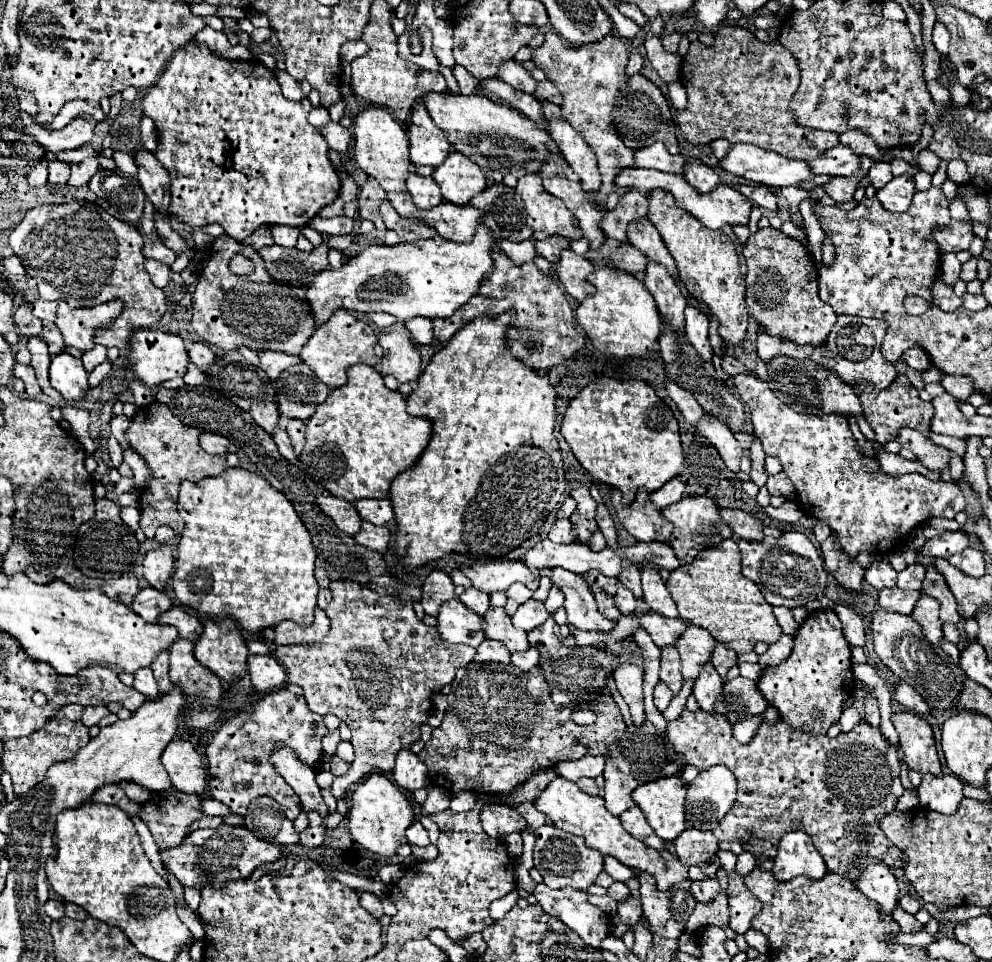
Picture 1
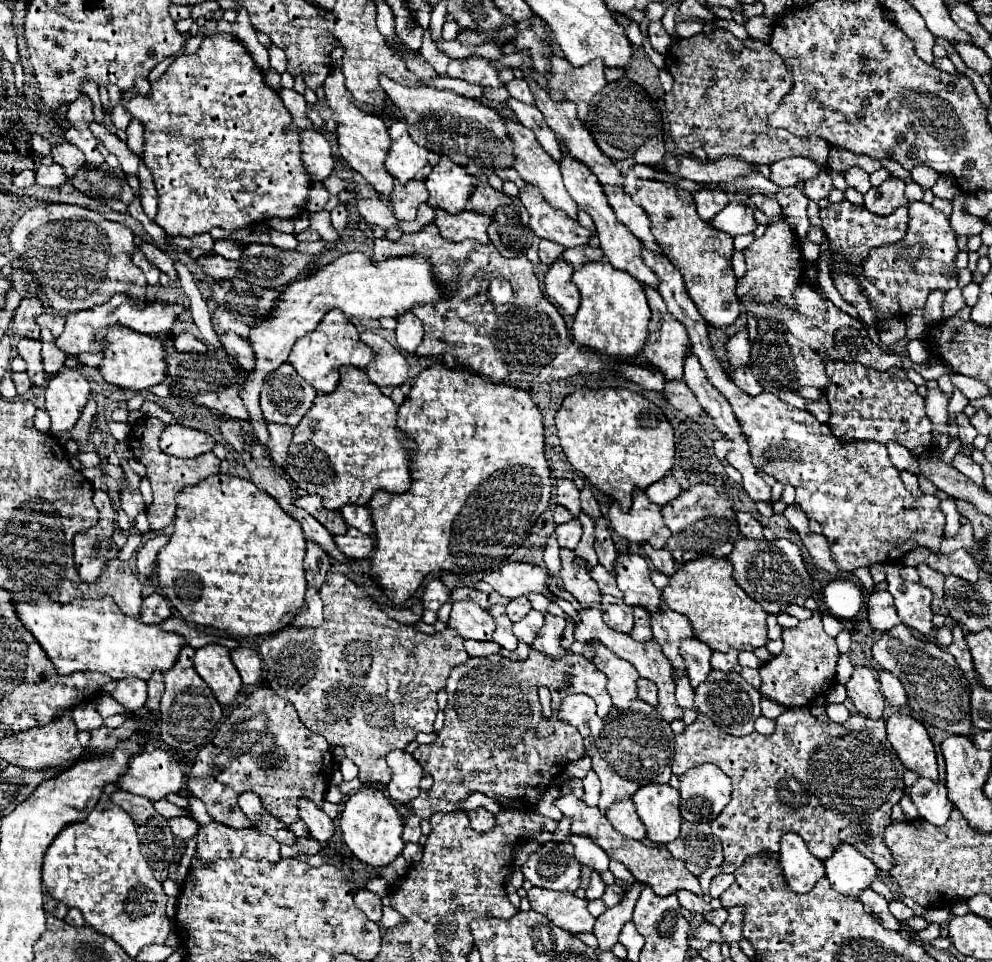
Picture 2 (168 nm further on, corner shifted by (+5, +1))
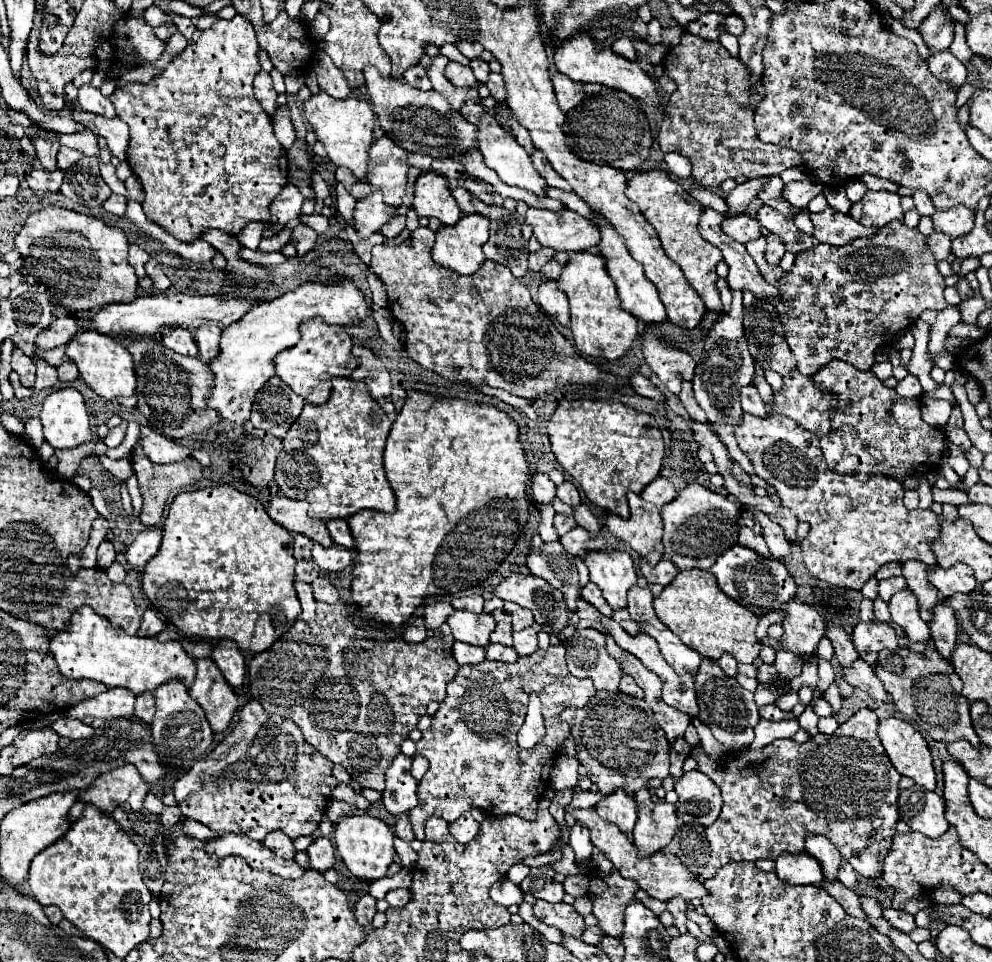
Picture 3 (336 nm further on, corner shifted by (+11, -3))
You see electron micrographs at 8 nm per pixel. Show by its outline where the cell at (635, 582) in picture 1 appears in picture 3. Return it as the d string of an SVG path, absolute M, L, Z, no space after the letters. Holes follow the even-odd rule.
M578 505L578 507L574 507L574 519L576 519L576 523L580 525L580 527L584 527L592 537L596 537L598 533L600 533L600 525L598 525L598 519L594 517L594 513L590 511L590 507L588 505Z

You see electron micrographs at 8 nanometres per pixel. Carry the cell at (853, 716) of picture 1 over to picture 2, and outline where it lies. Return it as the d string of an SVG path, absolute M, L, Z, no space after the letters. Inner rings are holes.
M828 704L826 707L826 715L832 723L844 723L850 717L849 710L844 704Z

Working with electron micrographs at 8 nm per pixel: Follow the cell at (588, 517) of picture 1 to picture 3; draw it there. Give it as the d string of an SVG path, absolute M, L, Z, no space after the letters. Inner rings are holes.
M542 473L534 475L534 479L532 479L532 497L538 503L552 505L552 501L556 499L556 485L550 481L548 475L542 475Z

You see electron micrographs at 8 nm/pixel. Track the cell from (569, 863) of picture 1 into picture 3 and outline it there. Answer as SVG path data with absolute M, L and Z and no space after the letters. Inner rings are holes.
M548 863L548 865L542 865L542 867L532 867L528 877L522 881L520 889L524 893L530 893L534 895L536 899L544 899L544 901L550 901L550 903L560 903L562 897L564 897L564 885L554 881L554 865Z

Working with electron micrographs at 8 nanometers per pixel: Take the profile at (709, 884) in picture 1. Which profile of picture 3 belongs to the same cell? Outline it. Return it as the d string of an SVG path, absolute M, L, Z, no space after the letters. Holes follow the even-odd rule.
M674 897L668 901L668 911L674 915L674 925L680 929L680 933L686 933L686 909L688 903L682 897Z

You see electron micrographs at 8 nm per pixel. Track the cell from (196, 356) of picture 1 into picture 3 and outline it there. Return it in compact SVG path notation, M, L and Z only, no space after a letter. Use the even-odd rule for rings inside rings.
M178 327L178 329L172 329L172 331L164 333L162 343L164 343L168 349L172 349L172 351L176 351L176 353L180 353L180 355L198 357L198 345L196 345L196 341L194 341L194 337L192 337L192 333L190 333L188 329Z

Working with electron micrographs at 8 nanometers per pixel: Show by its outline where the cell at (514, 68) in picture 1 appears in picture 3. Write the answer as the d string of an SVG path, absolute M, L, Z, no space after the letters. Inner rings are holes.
M448 63L444 75L446 75L456 87L470 89L470 87L476 87L476 85L478 85L472 69L466 67L466 65L460 65L460 63Z

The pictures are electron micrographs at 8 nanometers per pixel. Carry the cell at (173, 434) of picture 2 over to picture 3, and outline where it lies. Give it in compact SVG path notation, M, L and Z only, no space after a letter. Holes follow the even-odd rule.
M142 427L142 435L138 439L138 443L144 447L144 453L148 455L150 461L154 463L176 463L176 461L184 461L192 455L192 447L180 445L174 439L164 437L162 433L158 433L152 427Z

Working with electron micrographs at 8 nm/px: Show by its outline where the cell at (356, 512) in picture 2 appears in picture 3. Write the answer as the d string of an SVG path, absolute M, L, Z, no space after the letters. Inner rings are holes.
M332 519L326 525L328 525L328 531L330 531L334 543L344 545L346 549L354 549L356 541L354 541L354 537L350 533L350 527L348 527L348 521L346 519Z

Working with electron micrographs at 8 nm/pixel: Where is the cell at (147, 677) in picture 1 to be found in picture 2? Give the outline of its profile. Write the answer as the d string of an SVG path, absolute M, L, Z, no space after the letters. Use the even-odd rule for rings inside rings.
M126 677L118 681L116 689L110 695L126 707L126 713L134 713L146 703L146 683L136 677Z

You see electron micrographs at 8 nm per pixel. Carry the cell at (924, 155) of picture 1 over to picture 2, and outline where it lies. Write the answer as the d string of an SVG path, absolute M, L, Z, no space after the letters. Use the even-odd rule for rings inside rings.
M922 165L912 171L914 183L918 183L924 191L926 191L926 189L932 189L932 185L936 183L938 177L940 177L940 175L938 175L936 171L932 171L932 169L928 169L928 167L922 167Z

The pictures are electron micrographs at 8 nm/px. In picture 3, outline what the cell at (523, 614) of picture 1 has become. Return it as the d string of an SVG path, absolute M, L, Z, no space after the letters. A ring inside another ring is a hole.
M526 627L522 631L514 631L514 643L512 643L512 647L518 651L520 657L534 653L538 649L536 631L532 627Z

